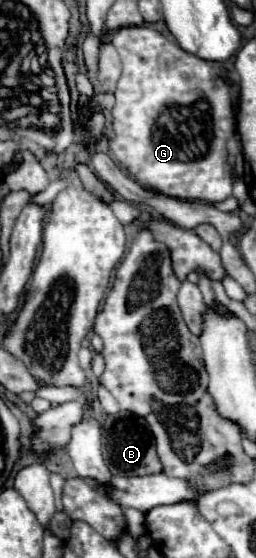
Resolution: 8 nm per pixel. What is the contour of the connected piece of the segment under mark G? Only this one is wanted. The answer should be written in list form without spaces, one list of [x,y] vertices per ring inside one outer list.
[[[143,25],[143,27],[123,27],[119,29],[113,39],[111,39],[113,47],[117,49],[121,61],[123,61],[123,75],[117,83],[115,89],[115,107],[111,111],[111,123],[113,123],[113,131],[115,137],[109,141],[109,151],[111,157],[115,159],[115,163],[127,171],[141,187],[155,191],[155,193],[163,193],[181,201],[207,201],[207,203],[217,203],[217,201],[225,201],[227,197],[231,197],[233,191],[233,177],[231,177],[231,167],[227,163],[227,139],[233,135],[235,131],[235,117],[233,117],[233,107],[231,107],[231,97],[229,97],[229,89],[227,83],[215,73],[215,69],[199,59],[197,55],[191,55],[187,51],[183,51],[179,45],[171,43],[167,37],[163,37],[161,33],[157,33],[155,29]]]

